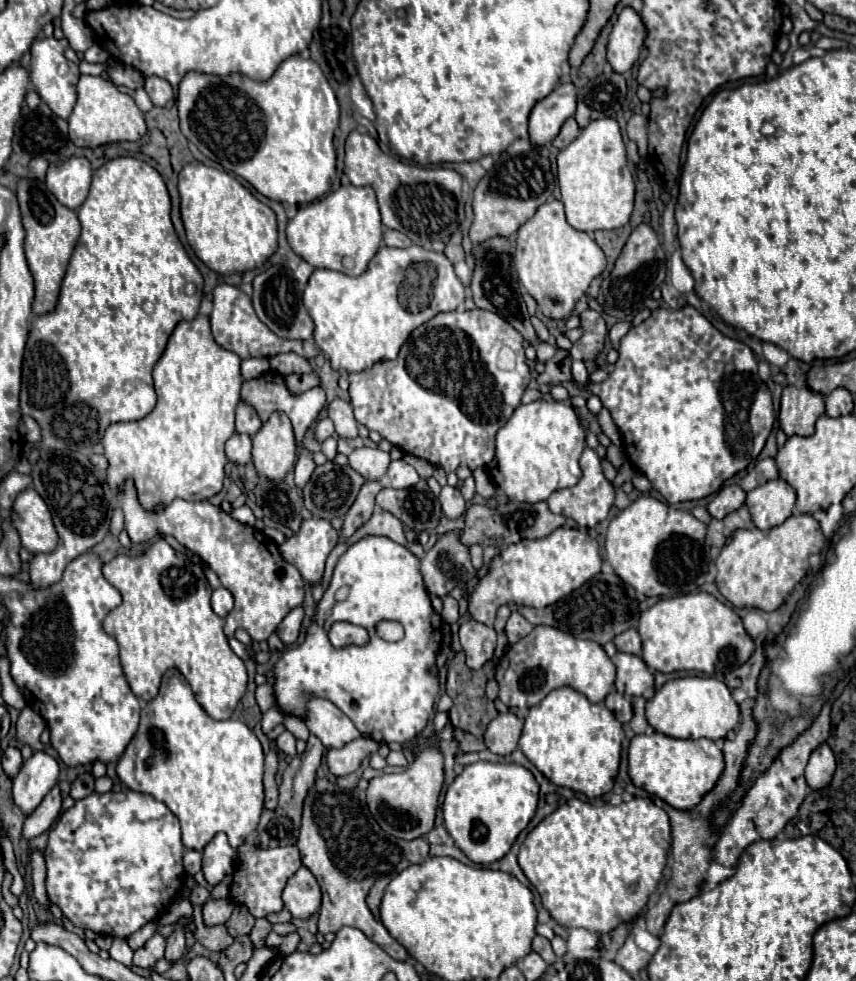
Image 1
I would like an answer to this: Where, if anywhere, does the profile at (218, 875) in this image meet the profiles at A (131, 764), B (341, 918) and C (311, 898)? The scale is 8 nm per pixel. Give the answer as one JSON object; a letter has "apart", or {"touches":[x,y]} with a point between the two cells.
{"A":{"touches":[227,839]},"B":"apart","C":"apart"}

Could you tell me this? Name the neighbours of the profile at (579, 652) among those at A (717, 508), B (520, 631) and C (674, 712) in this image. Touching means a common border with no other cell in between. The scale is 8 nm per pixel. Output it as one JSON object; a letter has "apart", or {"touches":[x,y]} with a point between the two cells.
{"A":"apart","B":{"touches":[523,636]},"C":"apart"}

